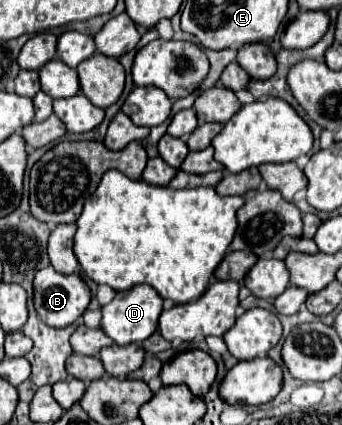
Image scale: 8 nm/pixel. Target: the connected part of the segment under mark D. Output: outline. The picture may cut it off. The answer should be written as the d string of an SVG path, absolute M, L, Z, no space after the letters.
M134 286L132 290L116 292L116 298L102 306L102 330L120 346L132 344L132 342L144 342L148 336L152 336L158 328L158 318L162 312L162 298L152 286Z

